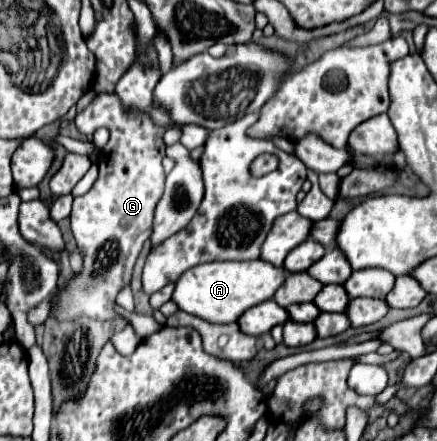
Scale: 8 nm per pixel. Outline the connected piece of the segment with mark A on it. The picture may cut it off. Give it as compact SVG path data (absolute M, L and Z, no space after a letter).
M262 259L202 263L190 267L188 271L184 271L184 275L180 275L172 301L178 305L180 311L192 313L210 323L234 323L246 309L272 299L276 289L284 283L284 277L284 269L278 269Z

